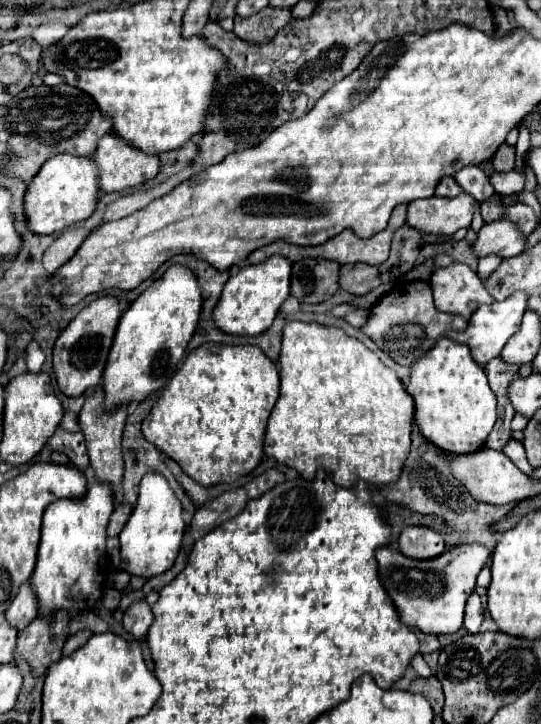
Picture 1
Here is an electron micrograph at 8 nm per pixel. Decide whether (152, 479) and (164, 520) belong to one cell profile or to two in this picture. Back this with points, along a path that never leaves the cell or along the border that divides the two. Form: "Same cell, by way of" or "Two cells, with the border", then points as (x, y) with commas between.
Same cell, by way of (161, 523)

